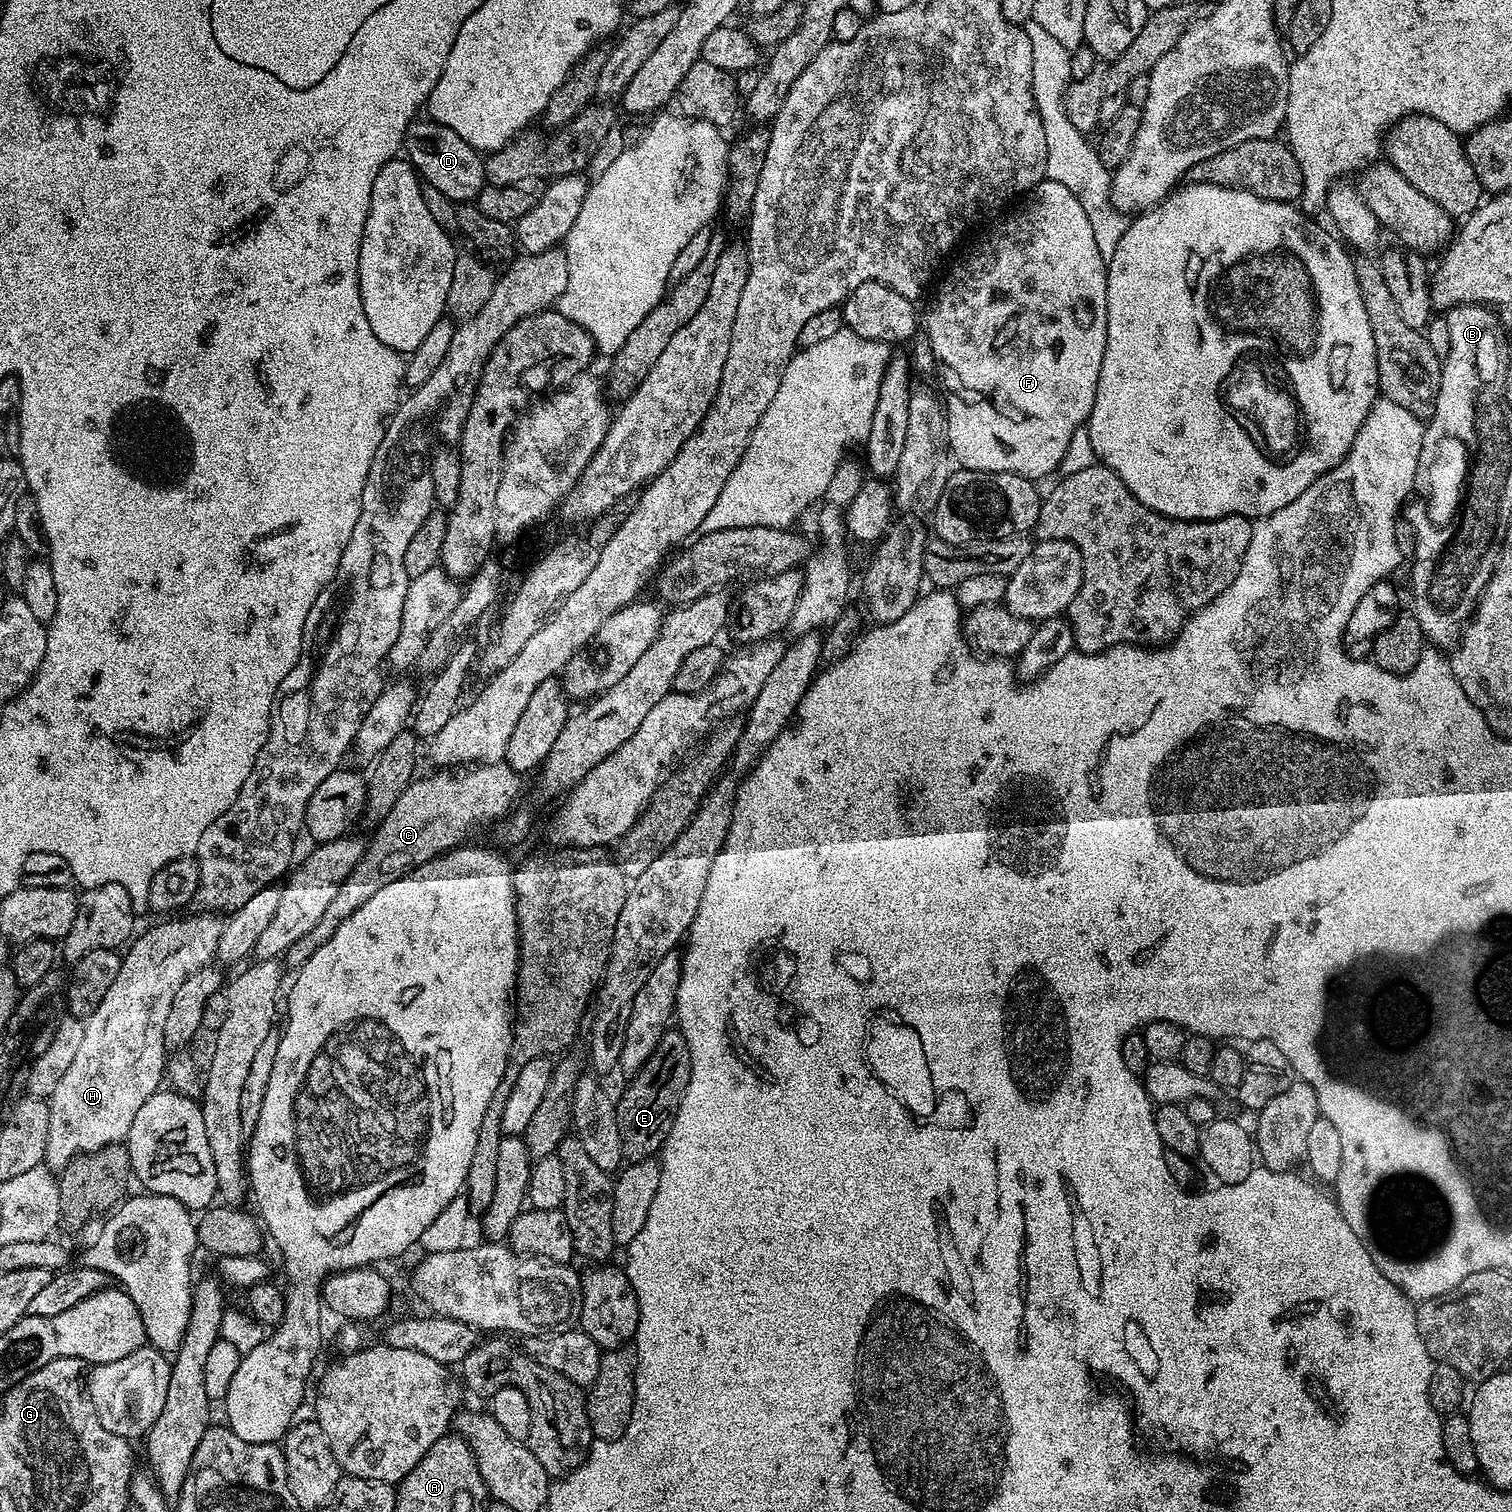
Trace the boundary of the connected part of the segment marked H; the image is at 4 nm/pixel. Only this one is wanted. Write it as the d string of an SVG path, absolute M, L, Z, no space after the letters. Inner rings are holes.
M196 915L200 916L188 916L185 920L168 918L165 919L168 920L165 924L160 924L141 936L139 933L131 941L127 949L129 952L123 953L114 986L106 990L106 998L102 998L92 1015L84 1020L82 1043L70 1062L69 1069L62 1074L61 1081L48 1097L50 1130L45 1163L53 1171L63 1171L73 1157L84 1152L93 1152L106 1145L125 1141L139 1108L161 1087L160 1082L164 1080L170 1052L164 1044L170 1002L174 1002L174 994L178 994L182 982L186 982L190 974L213 963L218 942L224 933L225 921L219 915Z

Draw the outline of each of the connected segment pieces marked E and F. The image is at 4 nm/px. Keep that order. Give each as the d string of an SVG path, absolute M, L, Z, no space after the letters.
M668 1030L661 1037L654 1049L652 1056L631 1077L628 1089L621 1094L620 1100L615 1101L616 1121L618 1122L618 1134L622 1138L622 1150L624 1160L647 1160L653 1157L664 1147L664 1140L670 1134L676 1112L680 1110L680 1098L690 1082L690 1050L686 1046L686 1038L679 1030Z
M1043 179L1039 184L1033 186L1031 192L1023 197L1021 206L1017 212L1012 212L1005 218L1001 224L996 224L980 241L977 242L976 248L972 248L969 252L964 252L952 265L948 268L948 273L940 280L937 286L937 296L933 298L932 305L928 308L928 313L923 313L922 328L928 332L930 338L930 346L933 348L933 356L936 359L936 367L938 376L944 379L944 384L953 392L956 397L946 404L946 444L950 449L951 455L954 457L961 469L970 472L1013 472L1019 476L1029 478L1037 478L1036 476L1048 476L1053 471L1059 469L1060 463L1064 460L1064 455L1072 438L1074 430L1085 427L1088 416L1092 412L1094 406L1094 398L1098 390L1098 374L1102 366L1102 358L1106 354L1106 338L1108 337L1108 323L1106 322L1106 282L1108 281L1108 269L1106 267L1106 258L1098 254L1098 246L1094 243L1093 231L1090 230L1090 218L1086 218L1086 210L1082 210L1082 202L1078 202L1078 198L1074 198L1074 194L1070 194L1070 190L1066 190L1066 186L1062 186L1062 182L1054 182L1050 179Z

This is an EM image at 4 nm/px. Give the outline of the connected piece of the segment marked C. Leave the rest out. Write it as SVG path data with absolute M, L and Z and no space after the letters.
M480 762L475 766L461 767L459 771L436 770L433 776L422 776L413 779L410 787L402 790L398 802L394 802L394 806L390 806L390 814L386 814L386 818L381 824L375 825L373 832L376 833L373 834L372 841L370 839L367 841L364 857L342 882L342 886L338 888L338 894L334 894L334 899L330 901L330 906L326 906L326 914L322 914L318 926L314 926L314 930L310 930L310 934L298 938L298 942L294 942L294 946L288 948L286 961L288 960L292 970L299 969L301 964L305 964L310 958L310 954L314 954L314 950L318 950L318 946L322 946L322 942L331 938L334 930L338 930L338 926L342 922L346 922L346 918L350 918L350 914L357 912L362 905L368 904L370 898L374 898L378 894L378 890L392 887L394 881L403 880L406 873L416 871L418 866L434 859L441 852L457 847L463 841L460 839L475 824L488 824L491 820L499 822L505 819L517 807L516 799L520 796L520 780L522 780L521 773L515 772L507 762L494 764Z

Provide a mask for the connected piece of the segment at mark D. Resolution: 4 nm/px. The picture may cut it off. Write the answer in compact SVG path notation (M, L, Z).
M433 120L413 121L405 132L404 152L406 158L417 171L420 178L428 185L434 186L453 203L475 201L481 189L486 185L484 179L484 162L481 153L469 146L454 130Z

